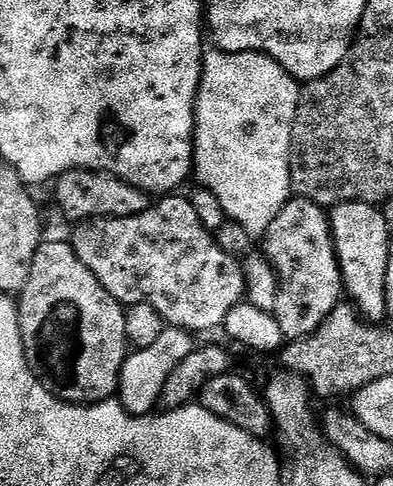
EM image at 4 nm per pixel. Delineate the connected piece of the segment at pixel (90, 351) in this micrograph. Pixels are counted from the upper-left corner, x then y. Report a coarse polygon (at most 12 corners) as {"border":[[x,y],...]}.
{"border":[[68,240],[37,249],[17,306],[57,400],[110,400],[123,306]]}

